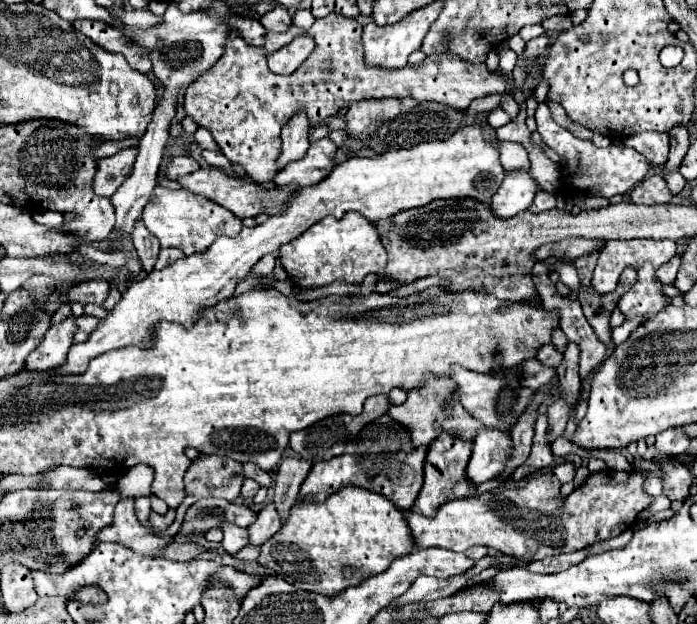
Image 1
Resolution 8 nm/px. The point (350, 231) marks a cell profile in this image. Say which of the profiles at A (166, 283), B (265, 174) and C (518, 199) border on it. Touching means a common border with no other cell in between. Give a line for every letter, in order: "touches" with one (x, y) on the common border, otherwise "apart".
A: touches (321, 220)
B: apart
C: apart

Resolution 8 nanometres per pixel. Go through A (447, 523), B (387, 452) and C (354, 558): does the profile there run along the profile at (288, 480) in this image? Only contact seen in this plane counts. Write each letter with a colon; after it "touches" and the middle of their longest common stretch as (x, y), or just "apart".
A: apart
B: touches (304, 480)
C: touches (289, 512)

